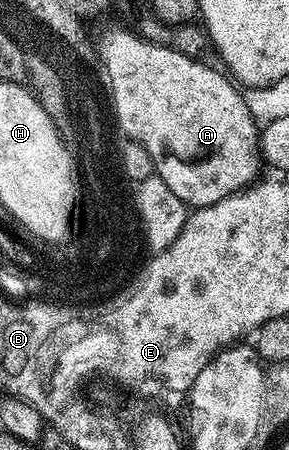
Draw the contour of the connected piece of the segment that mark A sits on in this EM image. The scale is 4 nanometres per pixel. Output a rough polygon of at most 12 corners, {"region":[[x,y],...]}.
{"region":[[123,25],[115,119],[188,208],[250,188],[261,131],[222,70]]}

